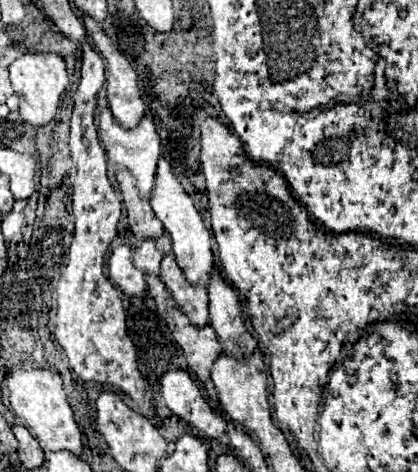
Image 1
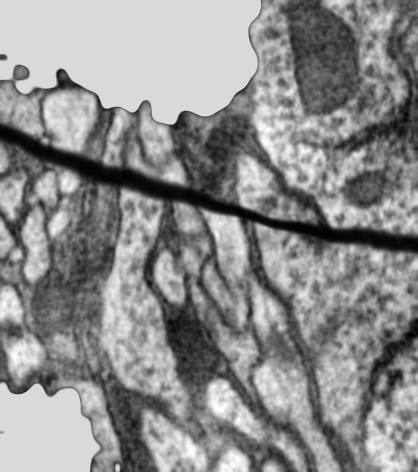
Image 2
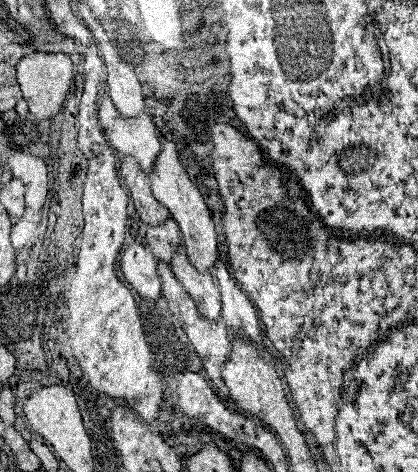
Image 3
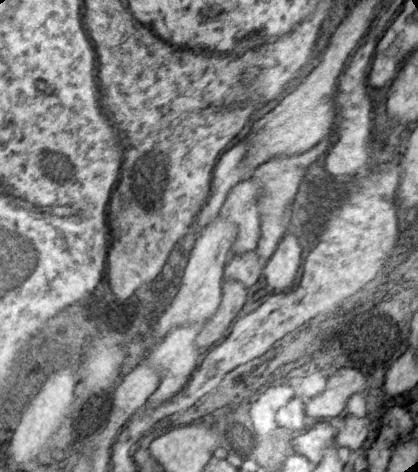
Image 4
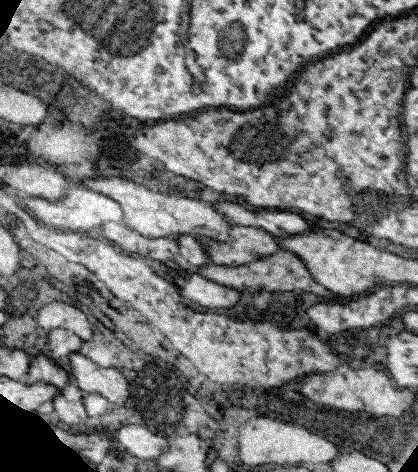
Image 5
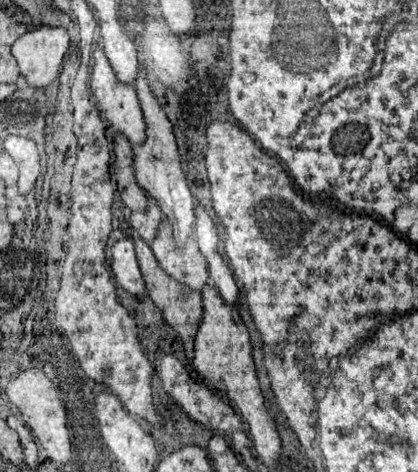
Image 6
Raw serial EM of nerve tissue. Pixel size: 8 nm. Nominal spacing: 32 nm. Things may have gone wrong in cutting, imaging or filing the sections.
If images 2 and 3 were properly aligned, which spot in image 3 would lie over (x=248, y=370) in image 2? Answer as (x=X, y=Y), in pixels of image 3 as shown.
(x=221, y=369)

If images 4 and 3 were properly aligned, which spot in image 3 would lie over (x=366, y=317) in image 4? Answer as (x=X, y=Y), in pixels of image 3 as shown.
(x=40, y=319)

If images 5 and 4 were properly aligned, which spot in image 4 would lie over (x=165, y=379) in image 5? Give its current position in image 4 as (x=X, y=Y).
(x=353, y=326)

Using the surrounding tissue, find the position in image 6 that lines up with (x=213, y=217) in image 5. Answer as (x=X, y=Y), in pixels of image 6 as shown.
(x=190, y=225)

